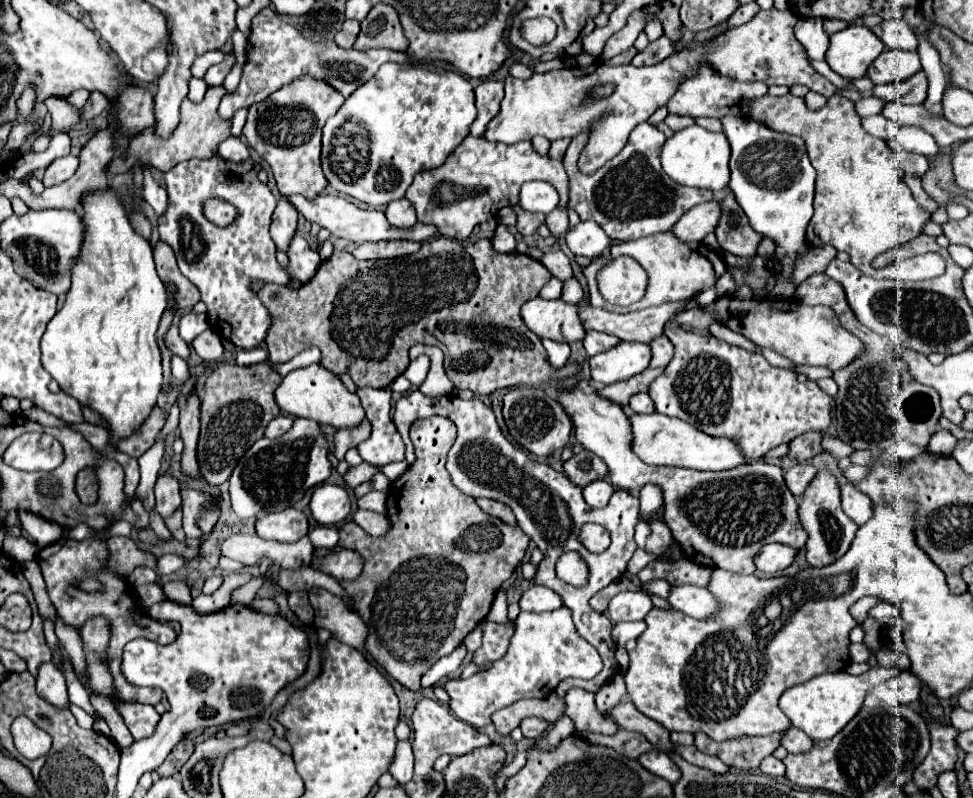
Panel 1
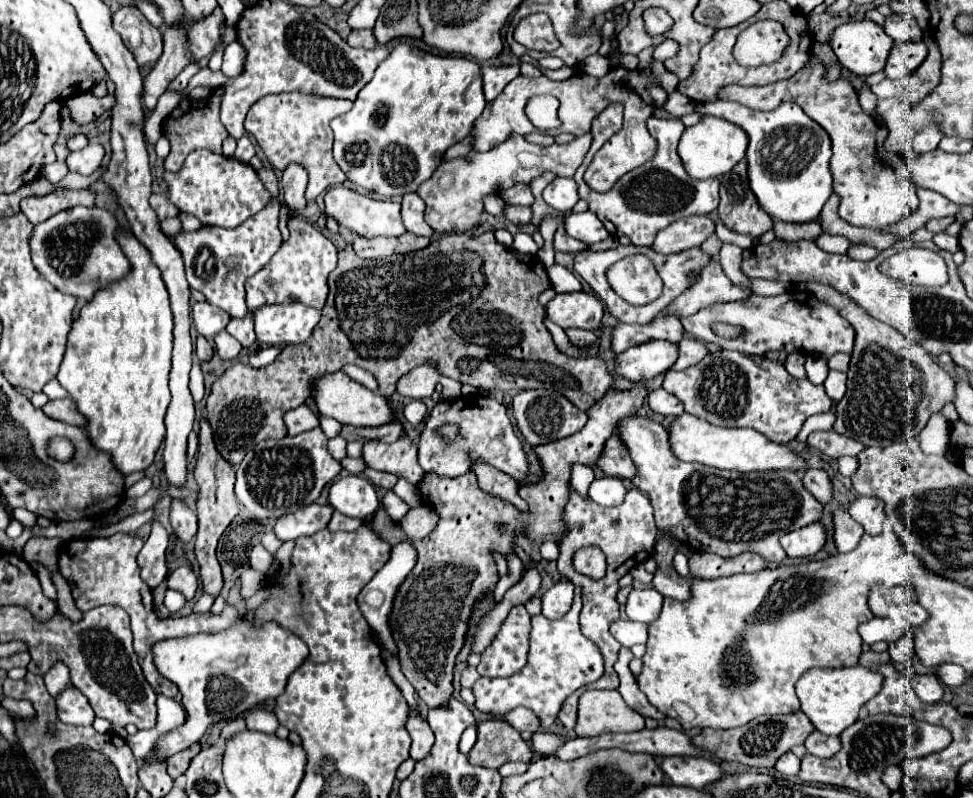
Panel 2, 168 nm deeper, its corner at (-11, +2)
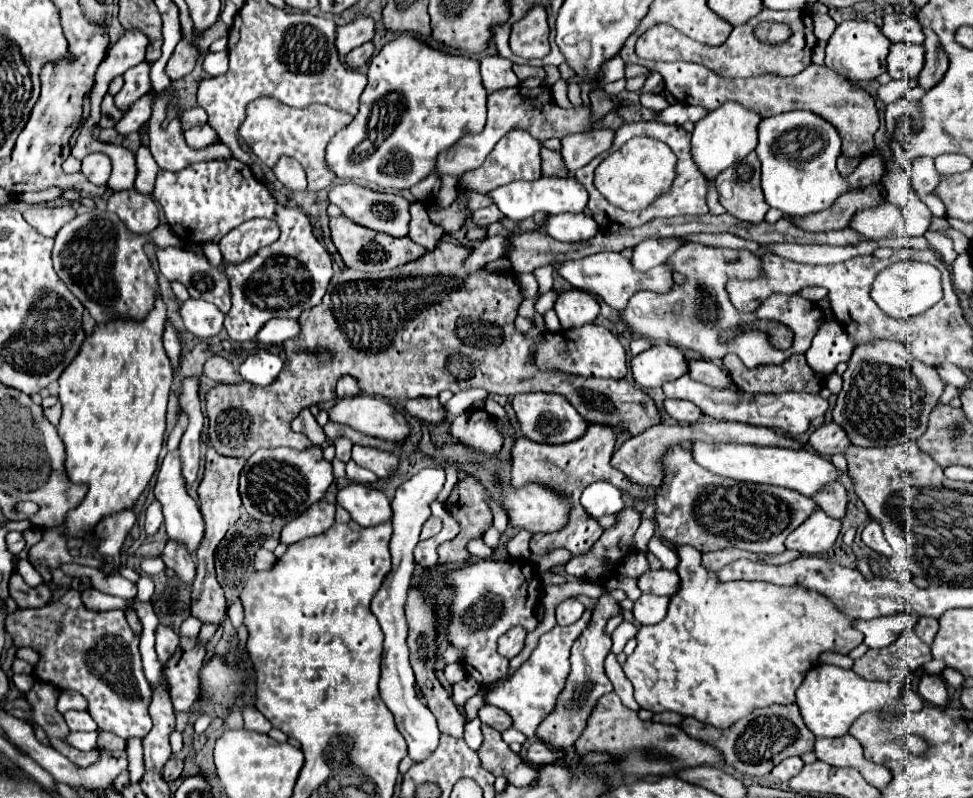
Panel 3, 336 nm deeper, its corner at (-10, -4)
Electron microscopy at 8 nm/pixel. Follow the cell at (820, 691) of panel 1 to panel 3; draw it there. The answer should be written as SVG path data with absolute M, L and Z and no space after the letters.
M816 665L810 669L796 691L796 703L804 717L806 727L816 737L842 737L850 725L868 711L880 711L890 699L890 685L884 681L866 681L852 669L836 665Z

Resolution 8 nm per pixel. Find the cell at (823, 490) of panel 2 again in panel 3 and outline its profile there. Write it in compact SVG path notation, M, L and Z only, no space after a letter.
M832 483L826 487L826 491L818 491L814 495L814 501L818 503L820 509L824 509L830 517L844 519L846 517L846 507L848 507L848 491L840 483Z

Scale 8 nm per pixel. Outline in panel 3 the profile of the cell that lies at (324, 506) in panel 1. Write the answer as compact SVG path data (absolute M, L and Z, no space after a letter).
M350 483L338 491L338 503L360 527L374 527L392 519L390 499L370 485Z

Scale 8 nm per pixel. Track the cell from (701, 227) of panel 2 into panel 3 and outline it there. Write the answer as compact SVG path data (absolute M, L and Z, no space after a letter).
M668 237L668 239L648 239L642 241L638 247L634 247L632 251L632 267L636 271L648 271L656 265L662 265L676 249L678 245L682 245L682 241Z

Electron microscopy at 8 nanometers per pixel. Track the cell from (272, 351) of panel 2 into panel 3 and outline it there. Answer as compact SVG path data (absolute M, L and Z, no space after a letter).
M258 349L248 355L248 359L240 365L240 375L244 381L252 385L270 385L282 371L284 359L266 349Z

